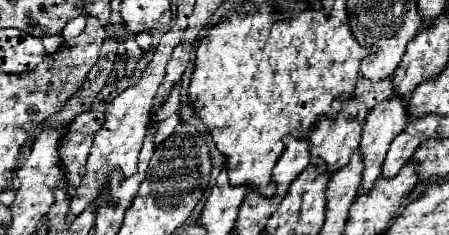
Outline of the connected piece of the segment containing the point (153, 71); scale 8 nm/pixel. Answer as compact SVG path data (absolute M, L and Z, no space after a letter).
M157 50L153 52L153 58L149 62L149 66L143 70L143 76L139 80L139 84L127 88L125 92L121 92L105 110L105 124L103 128L97 132L95 140L93 140L93 148L91 148L91 156L87 160L87 174L83 176L81 186L75 190L75 196L71 198L69 204L69 212L73 216L81 214L87 208L99 208L111 202L109 196L109 174L113 170L121 170L121 174L127 178L131 174L137 172L137 158L143 146L143 138L147 132L147 124L151 118L151 108L153 108L153 98L157 94L157 88L163 82L165 76L165 66L167 66L167 58L161 56Z

